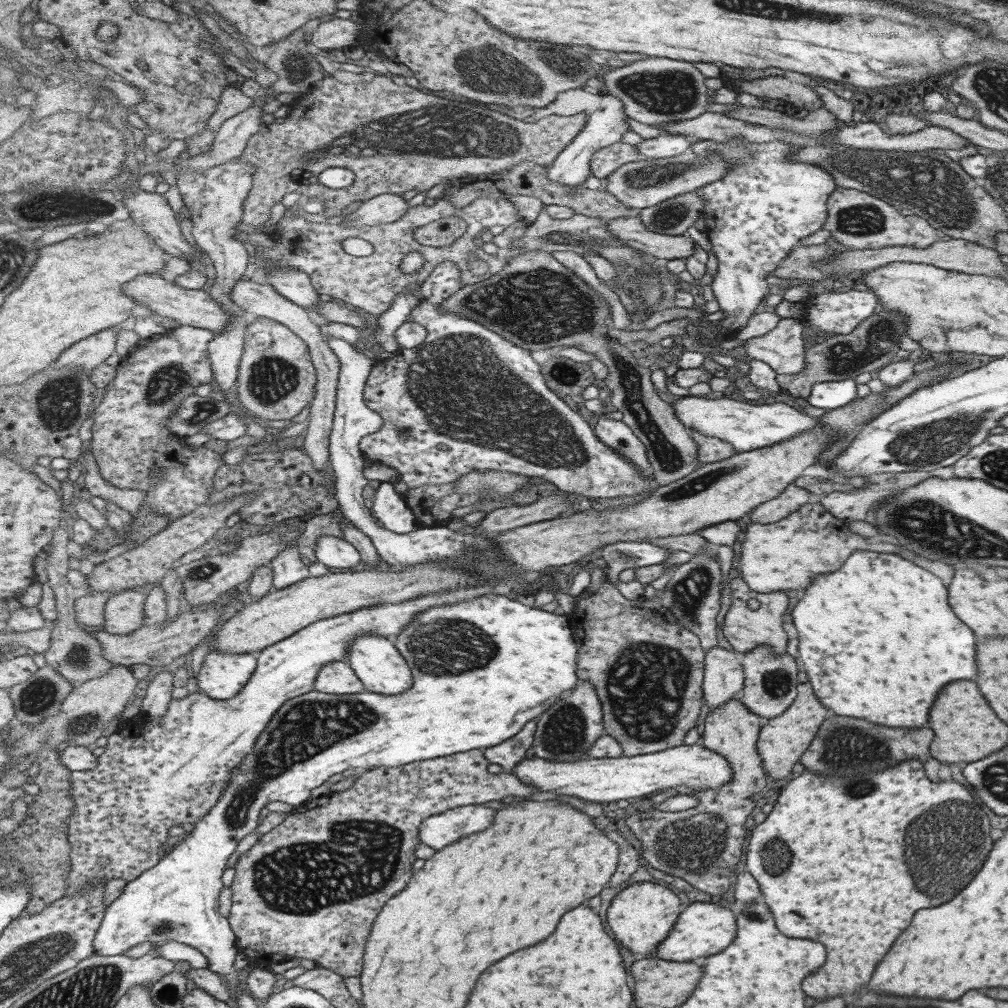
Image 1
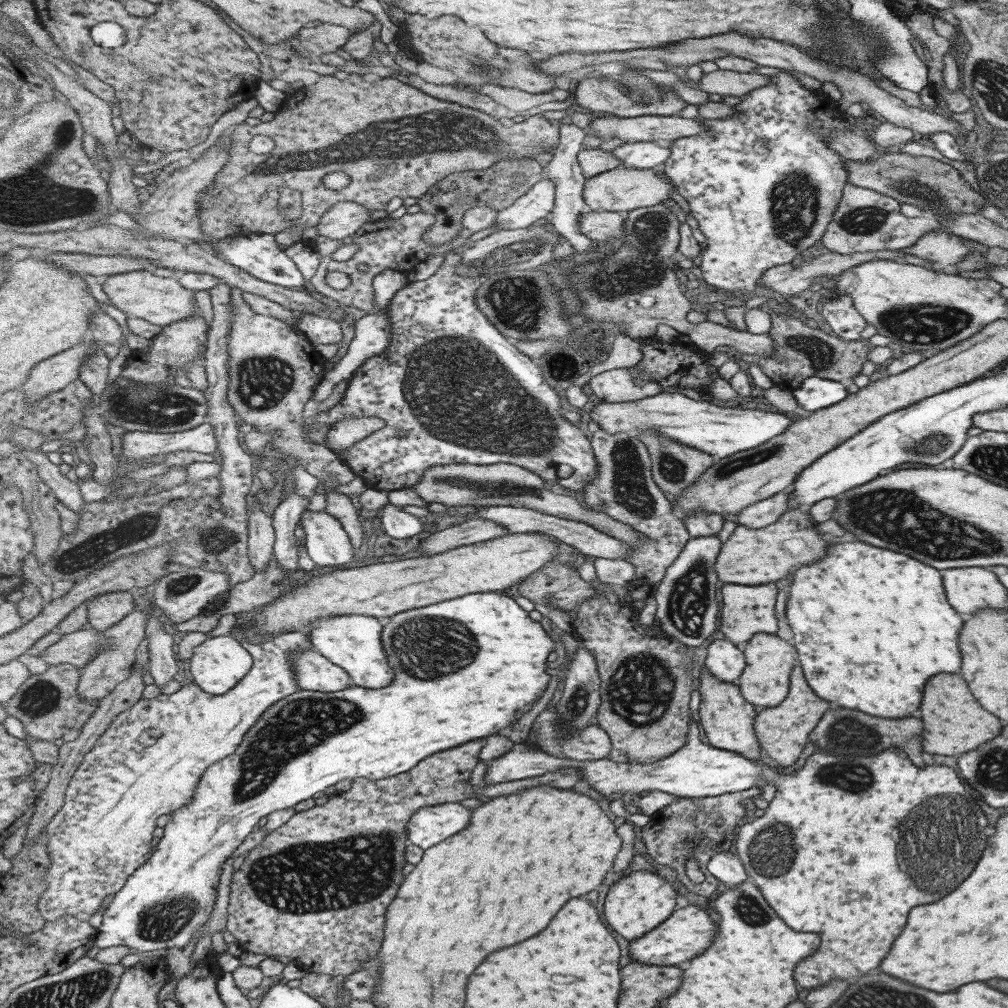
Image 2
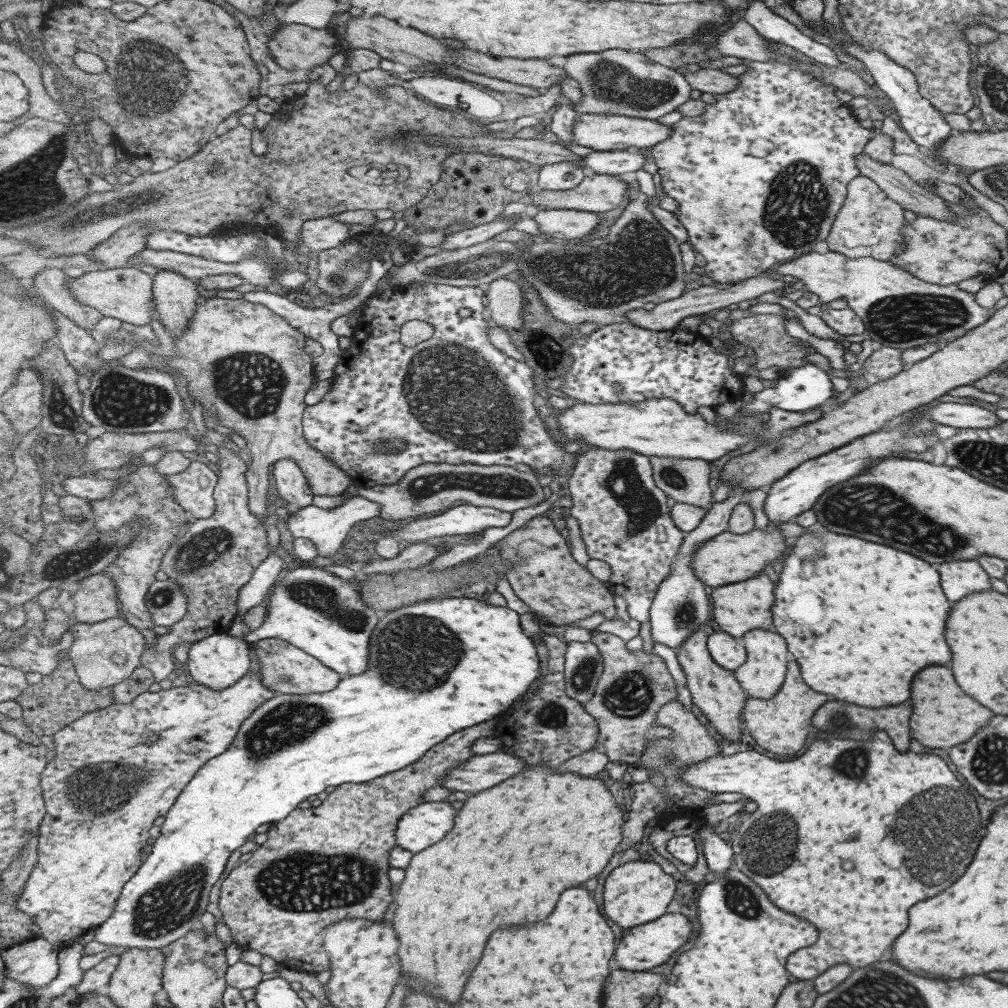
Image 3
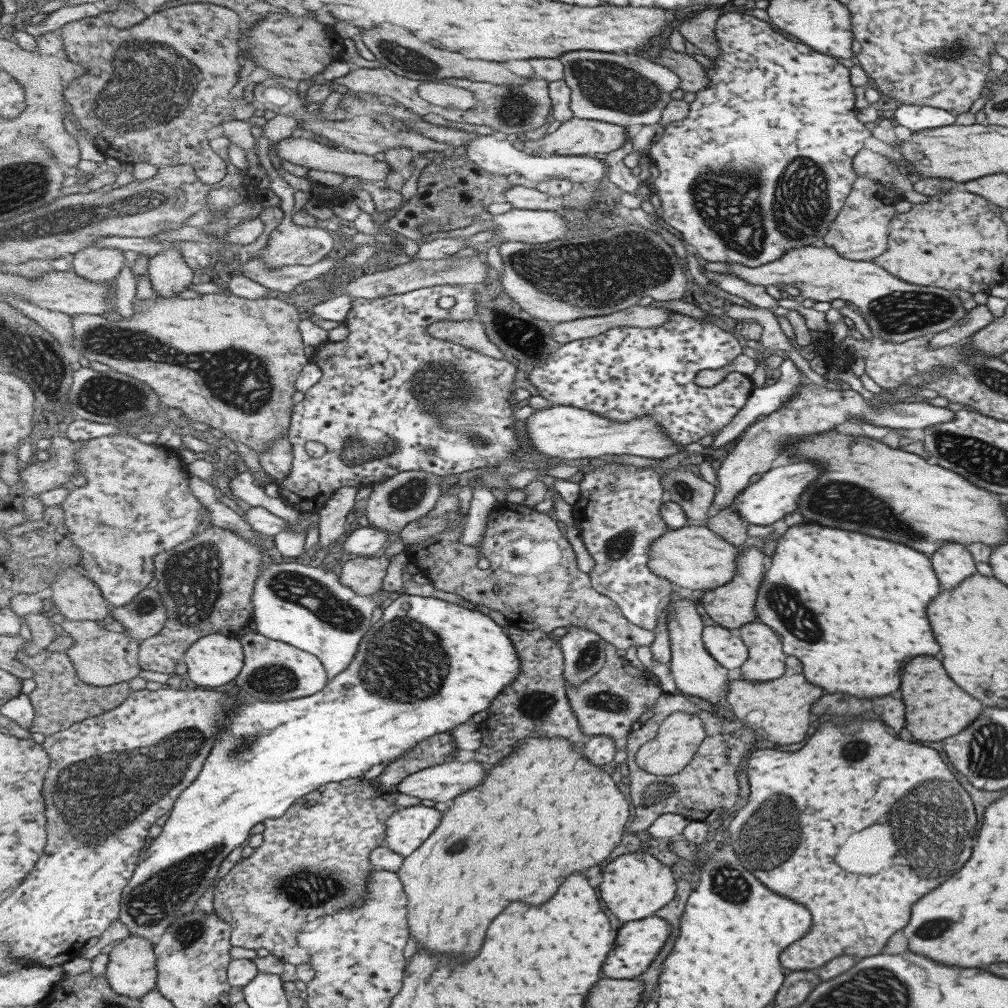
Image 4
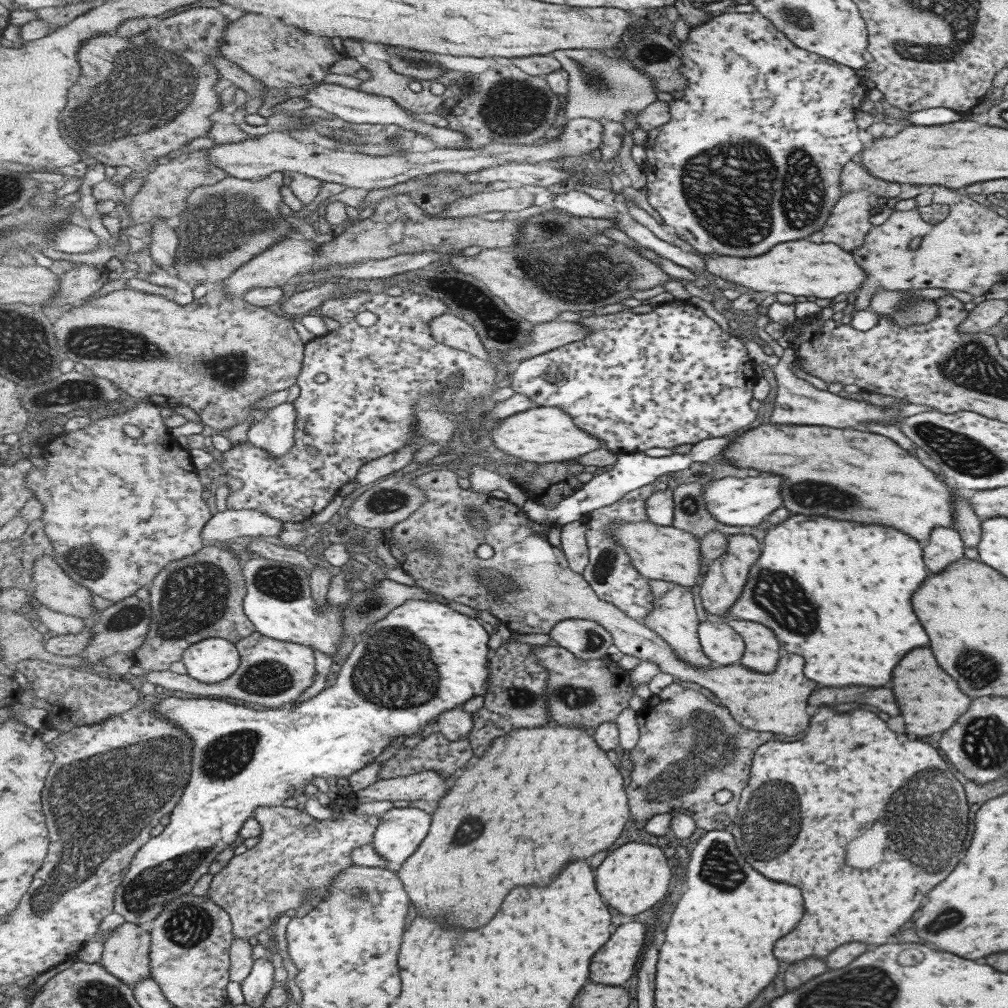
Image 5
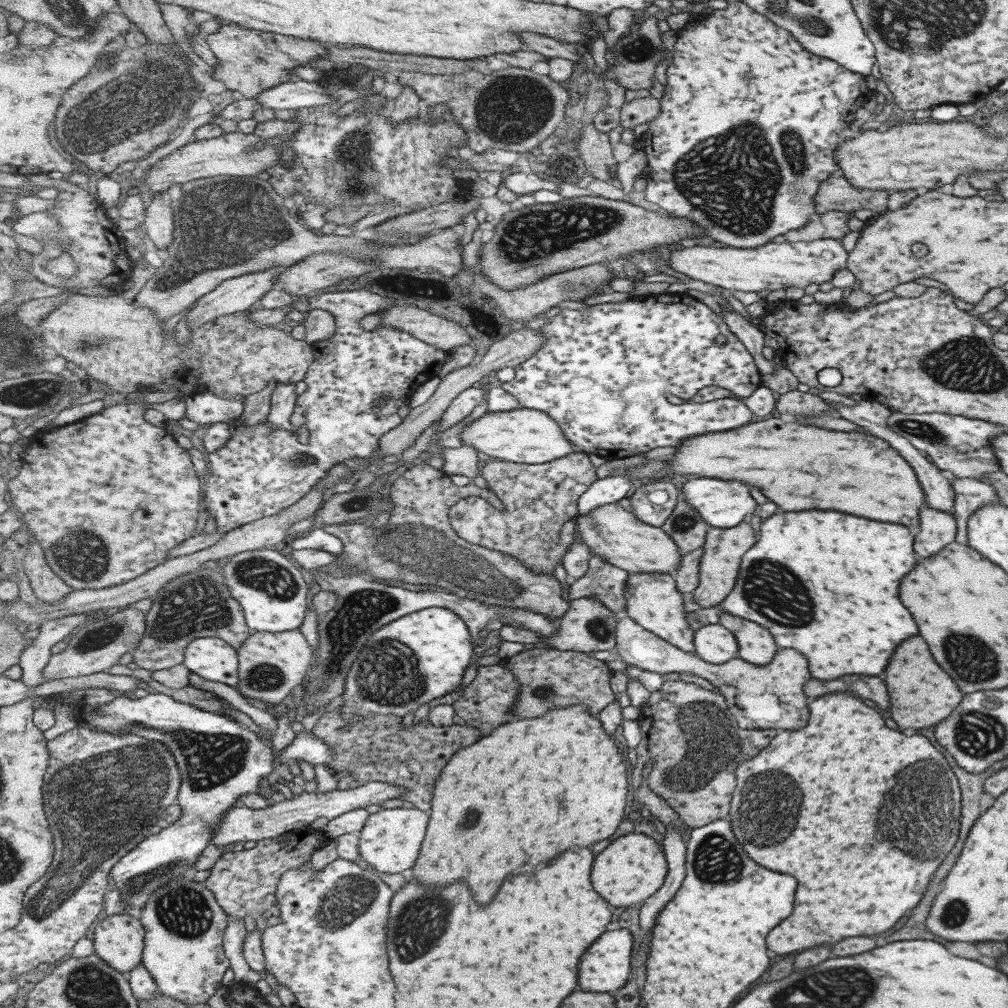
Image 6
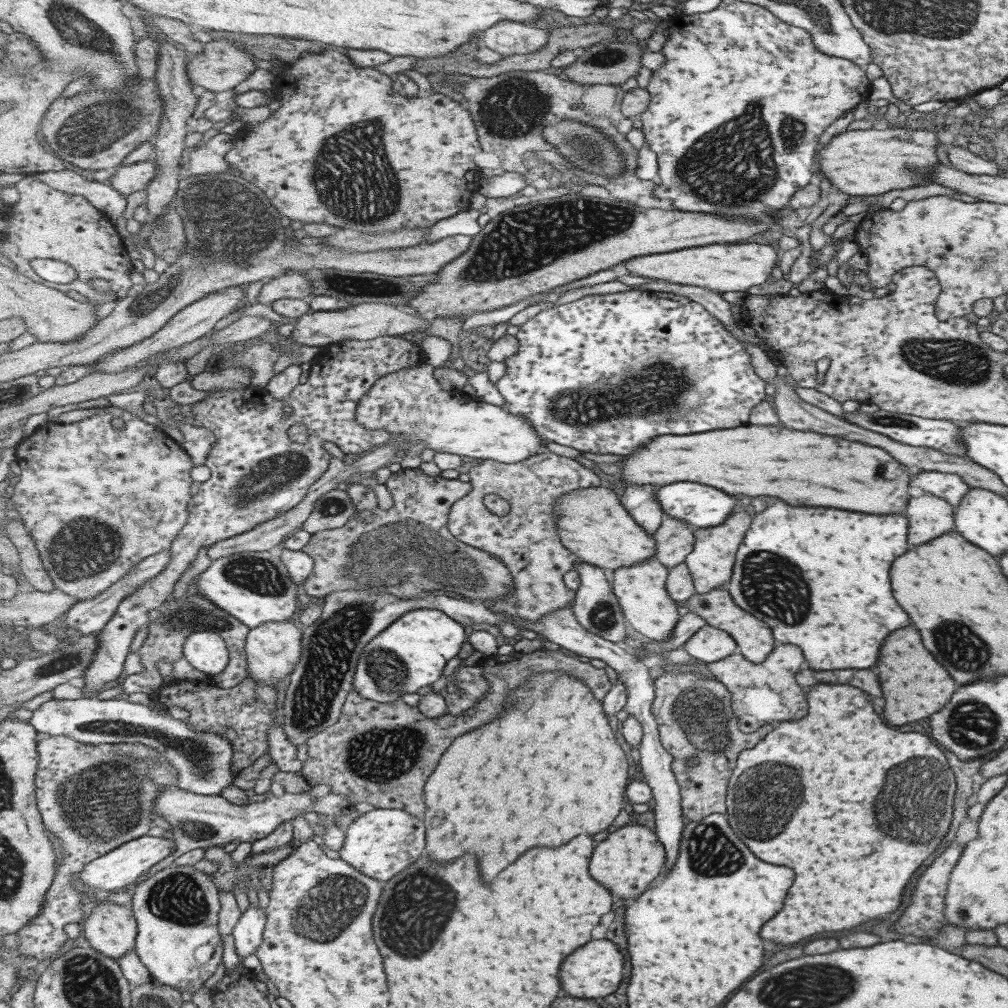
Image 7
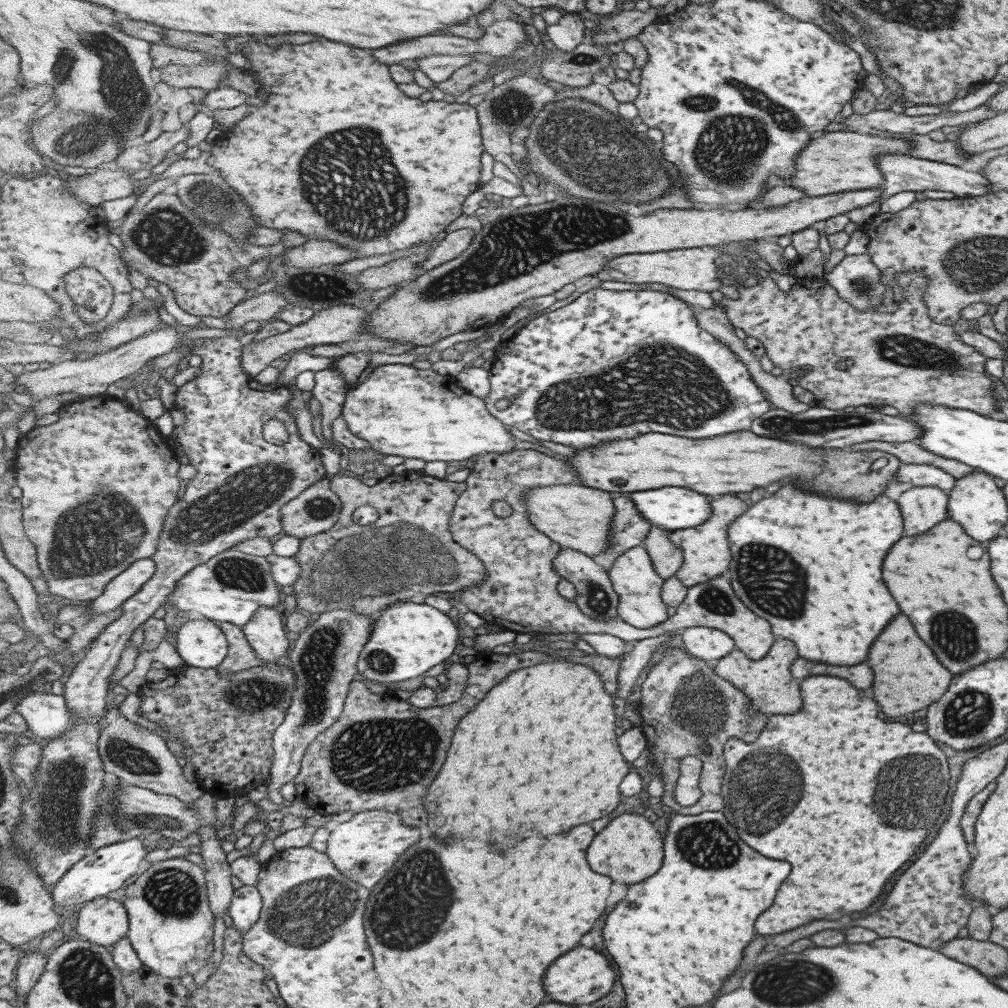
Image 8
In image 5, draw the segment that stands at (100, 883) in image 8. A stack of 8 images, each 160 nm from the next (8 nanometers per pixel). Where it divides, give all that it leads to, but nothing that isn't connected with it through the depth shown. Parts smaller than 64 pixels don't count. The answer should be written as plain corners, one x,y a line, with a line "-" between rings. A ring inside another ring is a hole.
408,600
403,606
398,606
393,609
391,614
388,614
383,620
377,621
373,626
369,627
362,636
358,639
357,644
353,647
347,657
344,665
341,667
339,675
336,678
335,684
327,685
319,692
315,697
303,701
298,704
294,709
289,709
290,705
284,705
279,708
270,708
267,710
254,710
243,705
235,705
227,702
225,698
206,698
204,696
189,697
186,695
174,694
172,697
162,696
158,699
154,708
163,719
171,721
173,725
181,727
191,740
193,740
193,759
191,764
193,766
193,772
189,774
189,786
185,788
182,799
177,802
175,810
169,814
169,822
164,826
163,831
157,836
151,837
151,840
147,844
143,845
143,848
139,850
139,854
135,856
135,860
131,862
131,870
129,874
125,876
123,884
119,885
119,892
117,892
117,900
115,901
114,912
122,915
127,922
140,924
143,927
148,927
153,924
154,920
161,914
164,909
164,904
170,903
171,900
178,896
191,893
193,886
199,882
199,878
203,874
210,872
210,864
217,860
217,856
226,850
229,844
233,844
235,840
239,840
240,832
246,820
254,817
255,809
262,806
278,807
281,804
285,804
287,800
287,793
289,788
304,792
305,787
311,786
313,778
323,778
335,780
341,778
348,778
365,768
367,764
374,762
375,760
382,760
384,753
387,753
385,748
389,744
393,744
397,736
407,736
416,734
423,731
426,724
433,721
433,725
436,726
441,718
441,713
447,709
454,709
463,706
464,702
467,702
469,698
473,696
484,696
488,691
488,678
490,677
490,664
494,661
494,657
489,655
489,631
485,628
486,624
481,624
475,618
461,614
457,610
453,610
444,603
438,601
427,600

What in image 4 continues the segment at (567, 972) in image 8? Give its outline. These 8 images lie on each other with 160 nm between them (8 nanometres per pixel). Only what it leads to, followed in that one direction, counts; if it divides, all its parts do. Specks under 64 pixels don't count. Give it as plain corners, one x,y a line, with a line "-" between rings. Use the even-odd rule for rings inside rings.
650,916
643,920
634,920
625,923
619,928
619,944
615,944
615,952
611,952
611,956
607,956
607,964
603,964
603,972
609,978
635,978
639,974
643,974
651,962
657,958
659,950
665,946
665,942
669,940
673,928
669,926
668,919

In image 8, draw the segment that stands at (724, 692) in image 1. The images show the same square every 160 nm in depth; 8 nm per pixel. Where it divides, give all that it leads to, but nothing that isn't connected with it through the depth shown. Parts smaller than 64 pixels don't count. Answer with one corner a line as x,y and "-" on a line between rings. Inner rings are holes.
691,627
680,634
684,648
695,658
706,662
721,659
736,648
732,638
716,628

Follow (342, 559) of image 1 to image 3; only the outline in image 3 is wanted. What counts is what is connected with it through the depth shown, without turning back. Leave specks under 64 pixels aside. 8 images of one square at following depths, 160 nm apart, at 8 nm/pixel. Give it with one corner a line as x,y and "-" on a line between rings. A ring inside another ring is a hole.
355,495
345,504
331,509
321,508
315,504
303,507
296,513
288,514
286,524
294,538
309,538
317,545
320,561
326,556
335,557
335,554
341,550
341,546
347,544
345,538
357,522
366,521
373,524
378,522
379,514
380,506
376,502
364,496

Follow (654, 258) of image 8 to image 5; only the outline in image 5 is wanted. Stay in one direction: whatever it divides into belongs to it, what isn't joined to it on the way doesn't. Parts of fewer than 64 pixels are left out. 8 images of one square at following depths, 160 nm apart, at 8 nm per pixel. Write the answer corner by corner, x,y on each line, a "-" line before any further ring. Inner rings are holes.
807,239
791,240
771,246
765,254
753,258
735,256
701,256
705,271
711,275
763,294
785,292
791,296
805,296
808,300
832,300
837,294
857,292
867,278
865,271
855,265
851,254
830,242
813,244

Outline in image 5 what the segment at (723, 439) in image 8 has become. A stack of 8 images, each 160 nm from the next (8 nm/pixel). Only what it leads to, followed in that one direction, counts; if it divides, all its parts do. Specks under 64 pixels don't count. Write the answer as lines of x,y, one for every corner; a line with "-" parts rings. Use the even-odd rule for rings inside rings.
766,423
747,429
722,448
718,456
732,466
753,468
759,472
781,476
781,504
790,513
809,516
831,516
835,520
851,520
861,524
891,526
915,540
925,540
935,527
954,528
952,496
955,488
947,486
943,477
921,465
915,458
890,438
877,433
864,432
860,427
853,429
824,426
799,426
790,424
-
841,492
849,494
851,504
841,504

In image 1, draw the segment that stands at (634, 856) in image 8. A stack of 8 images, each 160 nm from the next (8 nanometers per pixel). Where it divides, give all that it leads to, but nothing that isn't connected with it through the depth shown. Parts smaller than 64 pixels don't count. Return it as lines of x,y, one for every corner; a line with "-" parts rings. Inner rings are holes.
641,881
633,883
614,896
607,909
607,919
615,938
623,942
627,948
639,954
655,955
660,944
673,930
675,922
679,920
681,912
681,898
661,884

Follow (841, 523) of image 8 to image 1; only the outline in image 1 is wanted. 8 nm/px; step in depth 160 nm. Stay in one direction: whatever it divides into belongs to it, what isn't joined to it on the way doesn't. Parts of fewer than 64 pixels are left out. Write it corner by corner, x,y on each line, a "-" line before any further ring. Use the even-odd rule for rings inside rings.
855,550
851,552
851,556
839,566
839,570
829,572
829,574
821,574
815,576
811,580
811,584
805,588
803,600
799,604
795,604
791,610
792,624
797,630
797,650
798,660
803,664
803,670
817,700
833,710
837,716
853,716
853,718
863,718
881,726
903,726
903,728
919,728
921,724
927,722
927,712
931,708
931,702
935,700
935,694
949,682
953,680
971,680
975,678
975,638
971,634
971,630
959,620
950,606
947,606
947,591
941,579
927,570
905,560
901,556
893,556
893,554
879,554
879,552
863,552
863,550

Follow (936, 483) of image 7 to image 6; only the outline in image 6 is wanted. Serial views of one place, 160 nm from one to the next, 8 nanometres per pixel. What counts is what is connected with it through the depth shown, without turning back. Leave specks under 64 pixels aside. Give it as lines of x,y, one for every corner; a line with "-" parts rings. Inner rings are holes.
953,477
950,480
953,491
952,514
955,514
956,533
954,540
967,545
966,521
971,513
987,503
999,503
994,488
987,482
974,478

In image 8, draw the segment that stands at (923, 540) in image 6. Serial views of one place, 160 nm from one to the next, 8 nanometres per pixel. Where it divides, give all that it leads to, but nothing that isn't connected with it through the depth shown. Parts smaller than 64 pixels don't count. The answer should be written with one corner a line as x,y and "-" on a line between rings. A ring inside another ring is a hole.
915,486
902,492
897,506
903,516
903,536
921,534
931,525
948,519
946,502
948,495
936,486

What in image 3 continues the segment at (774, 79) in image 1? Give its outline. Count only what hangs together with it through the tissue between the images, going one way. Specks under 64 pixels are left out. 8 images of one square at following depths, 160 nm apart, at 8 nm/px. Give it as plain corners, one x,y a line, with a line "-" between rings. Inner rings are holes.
700,68
695,72
683,70
683,73
689,84
701,93
726,93
732,91
738,83
735,77
719,69

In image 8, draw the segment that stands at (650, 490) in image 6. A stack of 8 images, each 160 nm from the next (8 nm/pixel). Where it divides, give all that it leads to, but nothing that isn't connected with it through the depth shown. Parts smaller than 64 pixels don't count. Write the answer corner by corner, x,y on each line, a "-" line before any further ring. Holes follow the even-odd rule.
629,493
616,495
614,503
615,520
613,520
610,531
612,543
609,552
622,555
631,548
645,544
648,532
651,532
653,524
639,512

